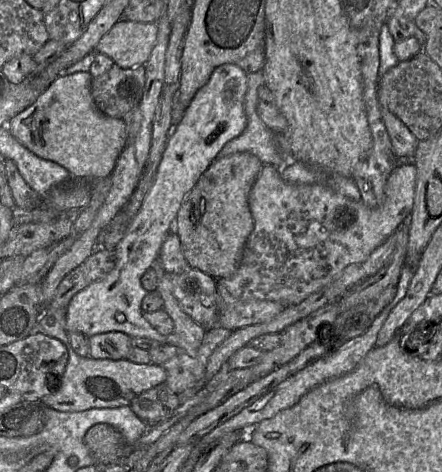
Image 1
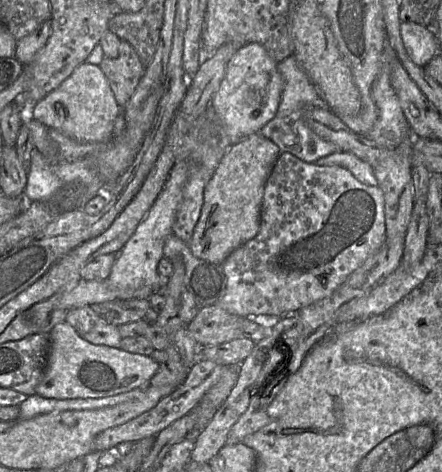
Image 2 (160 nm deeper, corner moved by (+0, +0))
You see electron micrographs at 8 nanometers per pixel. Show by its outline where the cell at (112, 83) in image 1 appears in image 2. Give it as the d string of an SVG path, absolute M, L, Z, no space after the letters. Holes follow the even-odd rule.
M121 40L118 56L104 57L99 67L109 82L117 104L124 108L145 72L138 54L127 41Z

